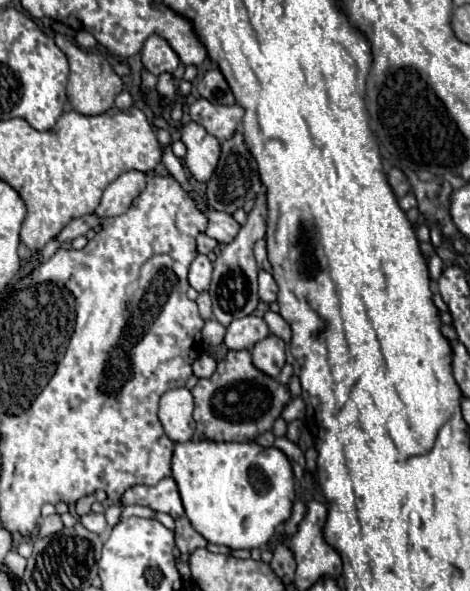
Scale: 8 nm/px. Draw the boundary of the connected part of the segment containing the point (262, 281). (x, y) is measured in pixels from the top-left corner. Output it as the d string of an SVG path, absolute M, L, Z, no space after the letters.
M260 271L258 273L258 285L260 285L260 299L266 303L276 301L278 297L278 285L274 281L274 277L268 271Z

